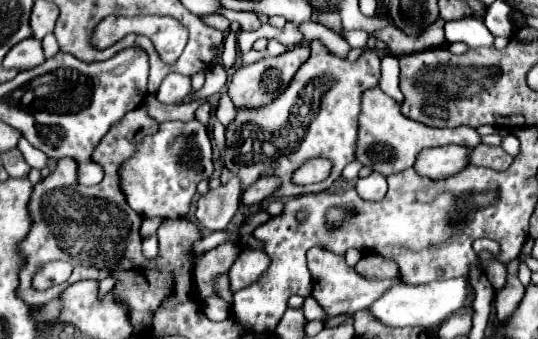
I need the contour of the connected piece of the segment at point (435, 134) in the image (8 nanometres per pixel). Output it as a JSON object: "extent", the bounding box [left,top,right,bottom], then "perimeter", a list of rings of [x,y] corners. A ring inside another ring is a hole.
{"extent":[356,86,482,176],"perimeter":[[[378,86],[372,90],[366,90],[362,94],[362,106],[360,106],[360,118],[358,118],[358,138],[356,138],[356,158],[362,166],[384,174],[392,176],[398,174],[406,168],[412,168],[416,154],[422,148],[432,148],[432,146],[446,146],[446,144],[458,144],[464,148],[474,148],[482,142],[482,136],[476,132],[476,128],[430,128],[420,122],[414,122],[406,118],[398,104],[386,96]]]}

